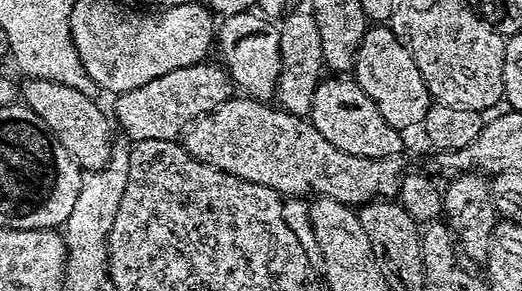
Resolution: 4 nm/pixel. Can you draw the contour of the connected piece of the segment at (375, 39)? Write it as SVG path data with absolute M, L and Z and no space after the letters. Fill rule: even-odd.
M384 25L369 28L356 52L352 73L358 88L373 102L388 125L394 129L407 131L423 124L432 100L413 57L393 35L391 28Z

